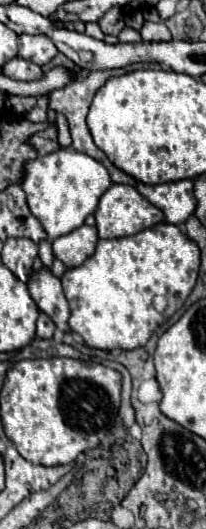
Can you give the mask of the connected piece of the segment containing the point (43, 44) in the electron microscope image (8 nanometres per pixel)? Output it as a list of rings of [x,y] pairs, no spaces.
[[[21,35],[19,57],[33,61],[35,65],[45,65],[57,55],[57,47],[47,35]]]

